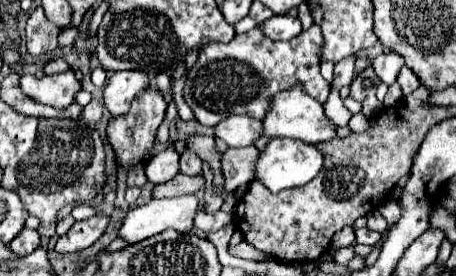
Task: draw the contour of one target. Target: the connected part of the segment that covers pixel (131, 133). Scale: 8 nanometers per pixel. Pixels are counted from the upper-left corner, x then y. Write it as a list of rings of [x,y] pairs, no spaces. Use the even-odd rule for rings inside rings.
[[[151,86],[141,96],[137,96],[137,100],[133,100],[131,110],[127,114],[109,120],[107,142],[111,144],[111,148],[115,152],[119,168],[125,166],[125,172],[129,172],[131,168],[135,168],[137,164],[143,164],[145,160],[149,160],[155,154],[157,128],[161,126],[161,122],[165,118],[165,110],[167,110],[167,102],[163,100],[161,92]]]

